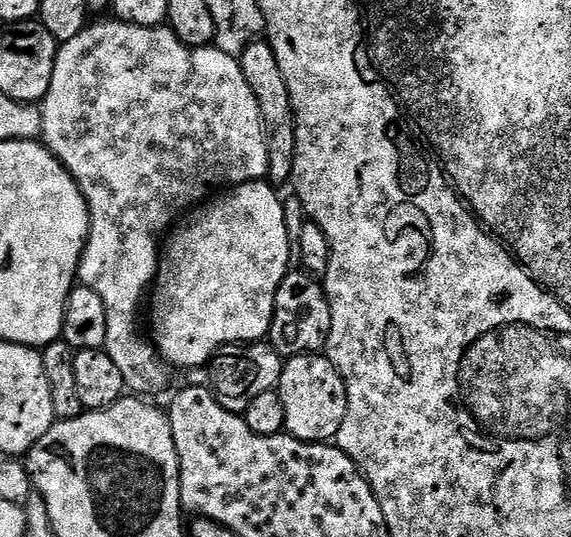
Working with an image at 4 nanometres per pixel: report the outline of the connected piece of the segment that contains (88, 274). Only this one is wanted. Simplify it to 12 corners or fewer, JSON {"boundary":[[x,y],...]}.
{"boundary":[[167,25],[58,46],[40,138],[89,206],[77,277],[141,397],[163,236],[264,180],[236,58]]}

